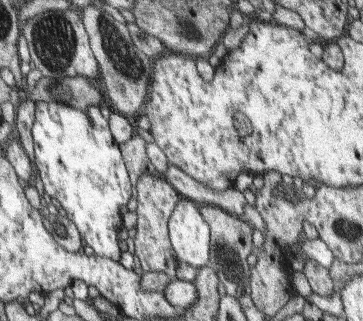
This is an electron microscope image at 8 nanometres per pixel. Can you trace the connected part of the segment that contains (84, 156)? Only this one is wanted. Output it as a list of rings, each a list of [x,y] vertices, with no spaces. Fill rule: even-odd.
[[[38,101],[32,138],[36,168],[47,199],[56,198],[62,204],[68,218],[79,230],[81,238],[84,238],[84,242],[94,250],[96,255],[120,261],[123,252],[118,245],[118,232],[123,228],[122,206],[126,206],[132,196],[131,176],[128,176],[129,170],[124,166],[125,160],[122,160],[123,154],[120,154],[121,147],[110,134],[108,120],[100,114],[99,107],[80,108],[72,107],[66,102]]]

